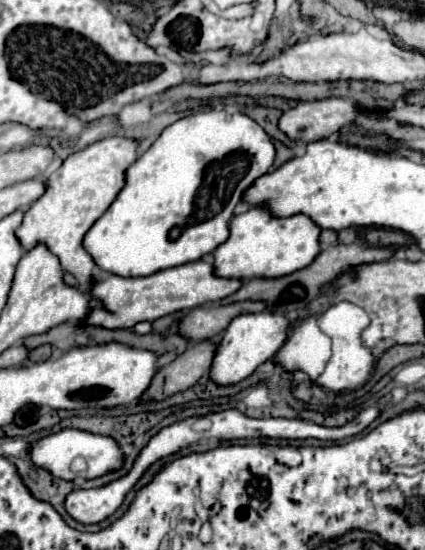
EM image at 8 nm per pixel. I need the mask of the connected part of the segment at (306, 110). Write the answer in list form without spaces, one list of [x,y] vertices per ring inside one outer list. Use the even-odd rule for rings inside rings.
[[[341,97],[299,103],[279,119],[279,129],[293,141],[313,143],[331,137],[355,119],[355,105]]]

